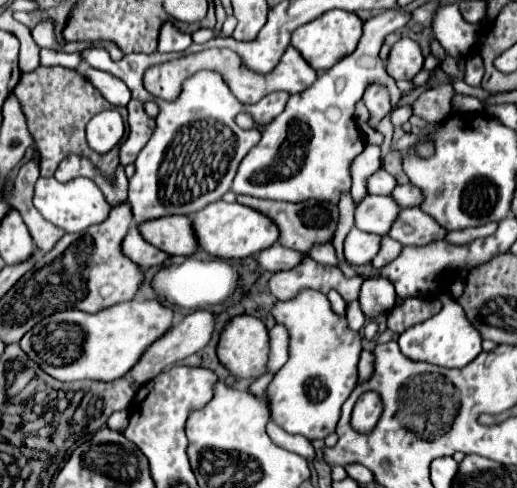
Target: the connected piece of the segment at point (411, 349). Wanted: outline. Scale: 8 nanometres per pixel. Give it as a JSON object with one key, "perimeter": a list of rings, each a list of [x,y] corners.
{"perimeter":[[[444,291],[436,292],[436,296],[444,304],[442,310],[436,316],[428,318],[426,322],[420,322],[402,332],[398,338],[400,350],[406,358],[414,362],[428,362],[440,368],[464,368],[482,352],[482,338],[478,330],[472,328],[468,318],[464,318],[464,310],[460,310],[454,298],[450,298]]]}

